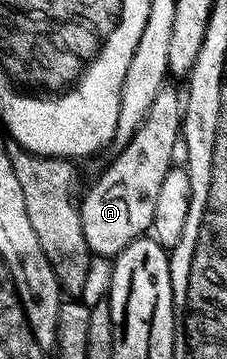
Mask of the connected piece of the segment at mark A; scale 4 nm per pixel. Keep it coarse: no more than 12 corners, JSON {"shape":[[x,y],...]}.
{"shape":[[166,85],[131,143],[80,198],[90,254],[152,230],[182,133]]}

